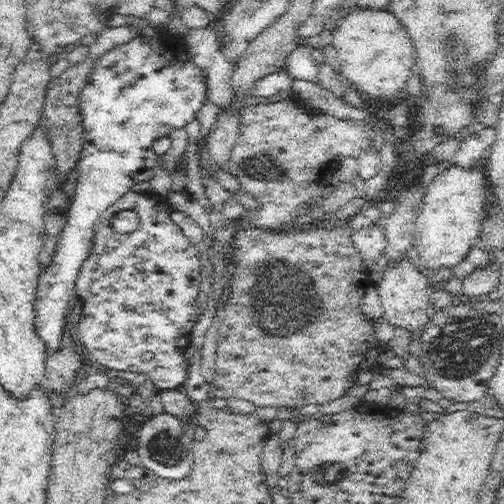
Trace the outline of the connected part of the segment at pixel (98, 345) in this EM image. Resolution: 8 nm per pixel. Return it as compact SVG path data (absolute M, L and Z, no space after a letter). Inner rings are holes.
M151 190L140 194L130 191L122 195L102 213L101 220L97 222L94 248L82 265L75 284L83 307L75 334L88 349L89 359L108 370L141 372L154 390L176 388L186 380L188 358L185 349L189 345L192 327L200 314L198 294L202 278L198 248L170 219L170 213L166 199L158 197ZM121 210L133 210L139 216L139 227L130 234L116 233L111 227L113 215Z

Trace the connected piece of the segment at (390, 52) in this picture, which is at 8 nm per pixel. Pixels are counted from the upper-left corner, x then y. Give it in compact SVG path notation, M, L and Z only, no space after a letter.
M356 10L348 18L340 21L333 36L333 46L337 50L340 61L337 71L343 79L352 83L353 89L370 100L402 100L408 88L410 76L416 73L416 58L412 39L408 31L389 11L373 12L372 10Z

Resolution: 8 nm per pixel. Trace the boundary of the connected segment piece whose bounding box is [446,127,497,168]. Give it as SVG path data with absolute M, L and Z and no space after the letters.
M486 127L461 140L461 147L450 158L448 164L464 166L483 165L484 157L497 136L494 127Z

